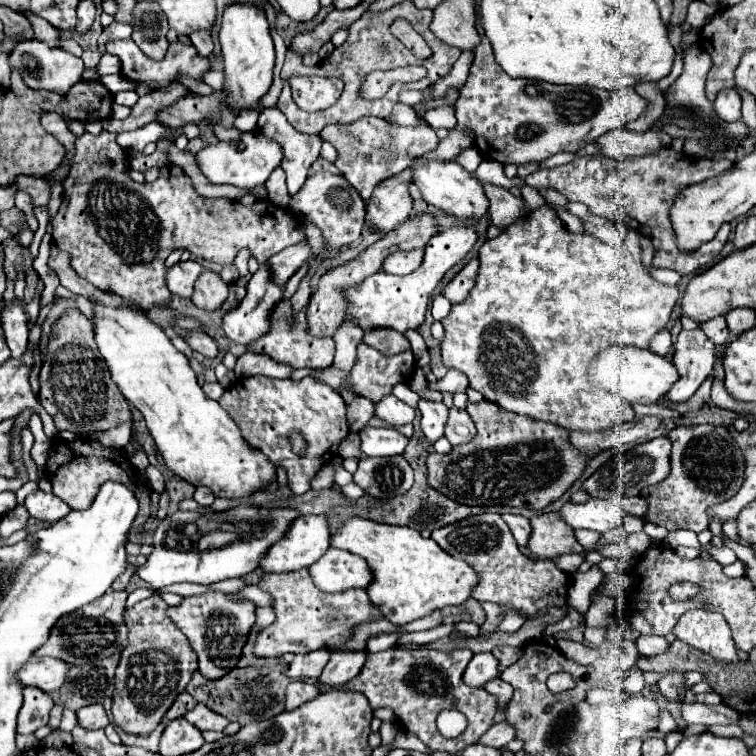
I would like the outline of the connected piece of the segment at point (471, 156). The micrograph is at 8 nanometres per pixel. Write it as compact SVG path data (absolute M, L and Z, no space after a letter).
M472 146L472 148L468 148L466 152L462 152L462 156L458 156L458 160L456 160L460 166L464 166L468 172L474 172L476 168L478 168L478 164L482 162L482 156L480 156L480 152Z

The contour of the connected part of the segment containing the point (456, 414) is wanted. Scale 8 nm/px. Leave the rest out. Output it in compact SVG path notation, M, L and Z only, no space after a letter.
M450 408L450 418L446 424L446 438L452 446L458 444L466 444L476 436L476 426L472 422L472 418L468 416L466 410L460 408Z

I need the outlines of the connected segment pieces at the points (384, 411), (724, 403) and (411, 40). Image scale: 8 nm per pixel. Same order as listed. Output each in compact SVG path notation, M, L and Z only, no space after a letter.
M392 394L385 396L374 408L376 408L376 416L392 426L408 424L414 420L414 408L410 408Z
M720 362L714 364L712 376L714 376L714 382L712 382L712 402L714 402L718 408L736 412L736 410L740 408L740 404L738 404L738 400L734 400L732 396L728 396L728 392L724 390L724 368L722 368Z
M396 20L396 22L392 24L392 34L394 34L406 48L410 48L414 56L418 56L418 58L428 58L428 56L432 54L430 48L428 48L428 44L424 42L424 38L422 38L418 32L414 32L414 28L410 28L410 24L406 24L404 20Z

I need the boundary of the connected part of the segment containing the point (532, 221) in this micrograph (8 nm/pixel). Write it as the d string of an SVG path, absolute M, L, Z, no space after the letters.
M540 206L536 208L528 220L522 220L518 224L514 224L510 230L506 230L504 234L500 234L494 240L486 240L482 244L482 248L478 250L478 260L480 260L480 270L476 276L476 284L470 290L468 298L460 304L454 304L448 318L442 320L444 326L444 338L442 338L442 362L446 368L454 368L460 370L462 374L466 374L468 378L468 386L476 392L480 392L484 396L484 400L500 406L506 412L516 412L534 420L542 420L542 422L552 422L556 426L562 426L566 430L582 430L582 432L598 432L598 430L610 430L618 424L624 422L632 422L634 420L634 410L630 404L626 404L624 400L614 398L612 394L608 394L606 390L598 390L592 388L588 382L588 366L592 362L592 358L600 352L606 350L608 346L634 346L634 348L642 348L648 350L650 348L650 340L662 332L668 324L670 312L678 300L678 292L676 286L666 286L658 280L654 280L644 264L642 264L642 256L640 256L640 234L630 232L630 238L626 238L626 244L622 248L606 244L590 234L572 234L566 230L566 226L562 224L562 220L556 216L556 212L548 206Z

